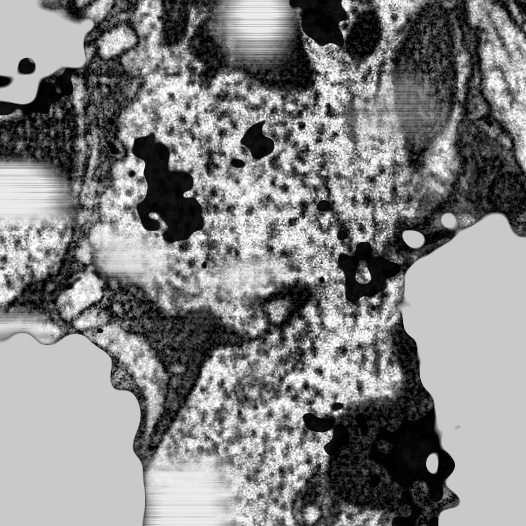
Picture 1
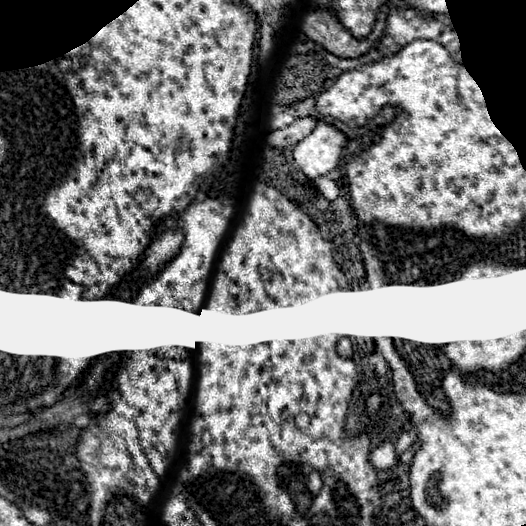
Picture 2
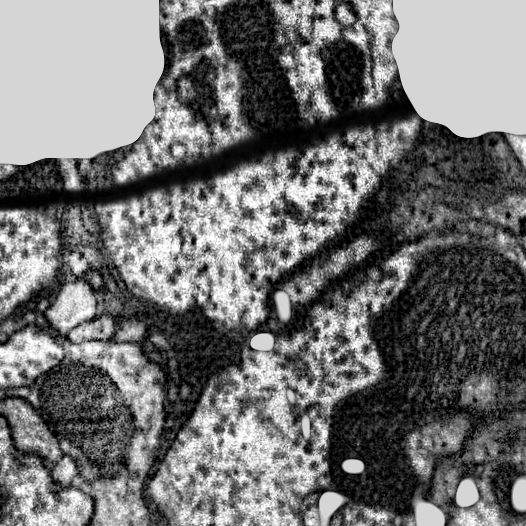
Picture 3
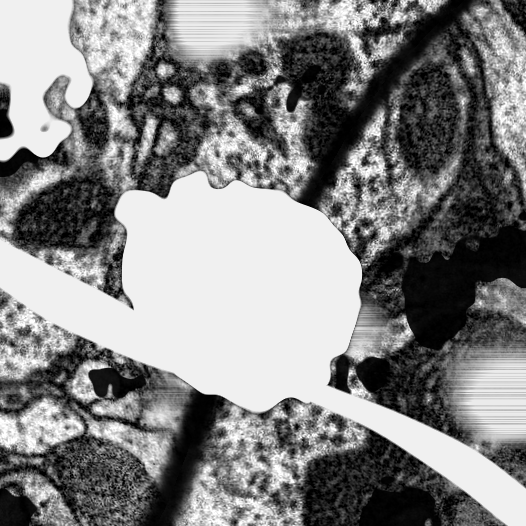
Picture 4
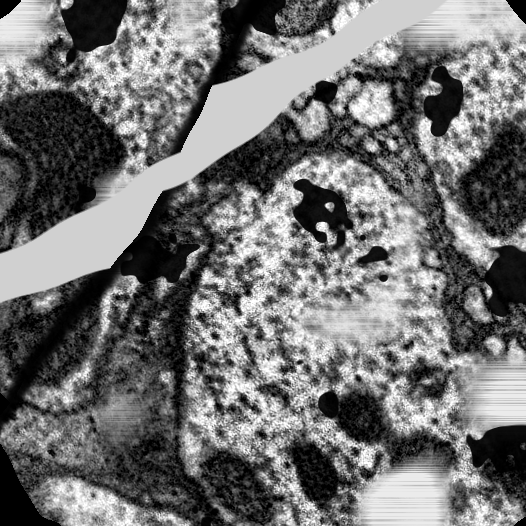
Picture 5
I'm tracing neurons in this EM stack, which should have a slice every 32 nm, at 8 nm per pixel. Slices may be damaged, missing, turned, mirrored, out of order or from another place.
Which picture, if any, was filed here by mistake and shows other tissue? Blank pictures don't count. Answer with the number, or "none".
none

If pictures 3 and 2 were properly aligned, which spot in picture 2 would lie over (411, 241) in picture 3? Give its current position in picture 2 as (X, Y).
(68, 385)

